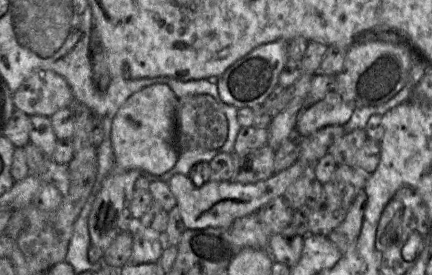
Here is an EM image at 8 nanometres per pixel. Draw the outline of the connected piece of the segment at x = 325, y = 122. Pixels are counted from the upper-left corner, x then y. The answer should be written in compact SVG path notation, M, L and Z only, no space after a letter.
M335 90L322 100L310 105L300 116L296 125L296 137L306 137L330 126L346 124L357 108L354 101L345 100Z

